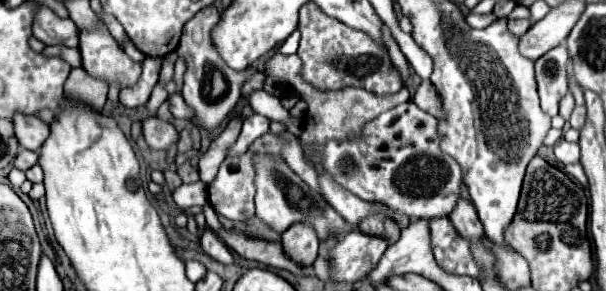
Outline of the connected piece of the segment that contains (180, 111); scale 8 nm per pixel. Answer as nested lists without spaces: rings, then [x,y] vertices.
[[[178,93],[169,97],[169,109],[171,109],[173,117],[177,117],[177,119],[193,119],[193,117],[195,117],[193,109],[189,109],[189,107],[185,105],[182,95]]]

